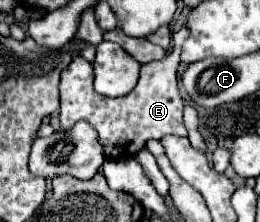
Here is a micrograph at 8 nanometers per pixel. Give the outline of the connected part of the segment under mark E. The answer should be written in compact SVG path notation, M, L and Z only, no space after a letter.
M186 24L174 32L174 50L166 54L164 60L142 64L142 72L134 90L122 98L106 98L94 92L92 88L92 64L82 56L74 56L68 68L62 72L60 82L60 126L70 130L78 120L88 122L98 132L98 142L104 146L106 158L126 158L134 156L138 150L144 148L146 140L156 138L160 140L166 134L186 136L186 128L182 124L182 98L178 94L176 82L176 68L180 62L182 42L186 40L188 30Z

